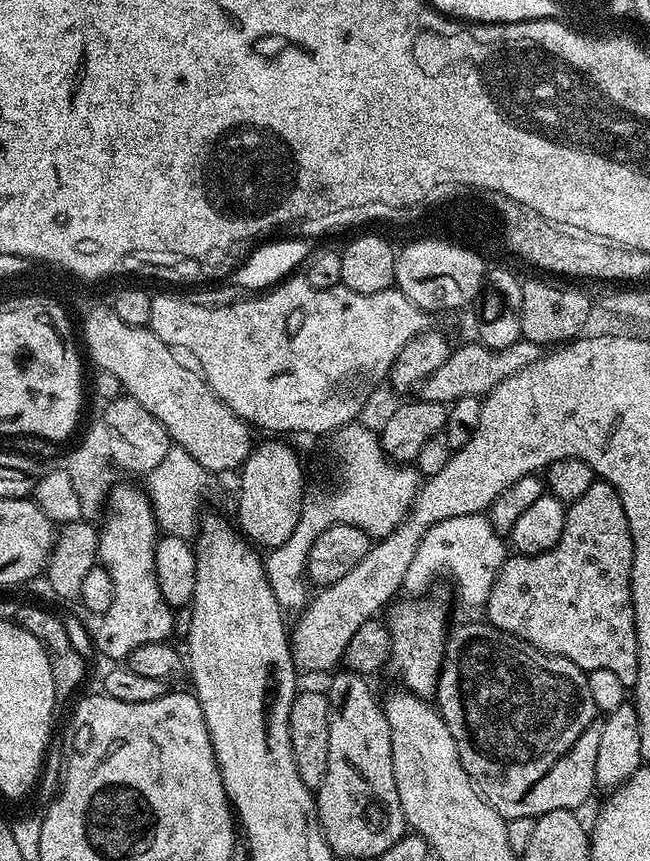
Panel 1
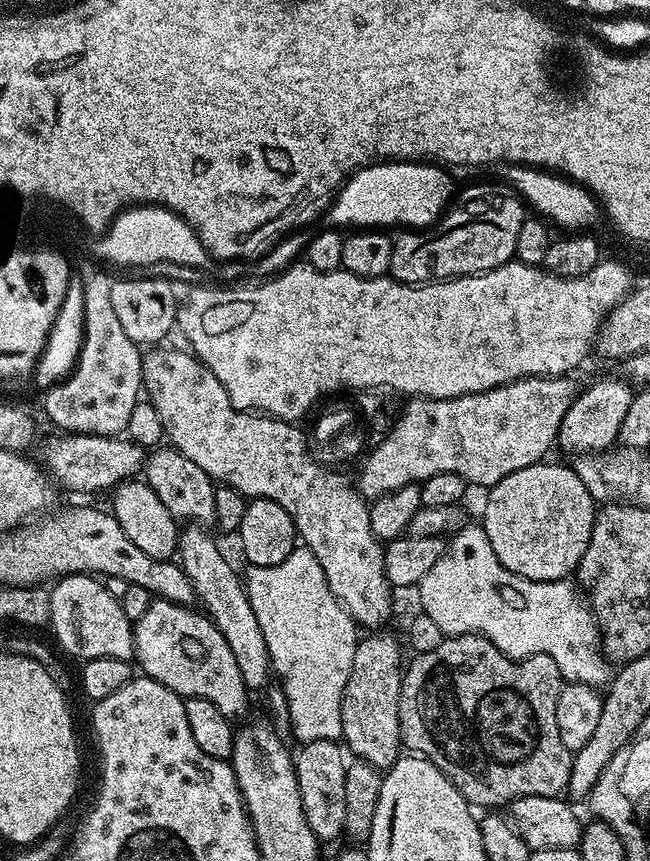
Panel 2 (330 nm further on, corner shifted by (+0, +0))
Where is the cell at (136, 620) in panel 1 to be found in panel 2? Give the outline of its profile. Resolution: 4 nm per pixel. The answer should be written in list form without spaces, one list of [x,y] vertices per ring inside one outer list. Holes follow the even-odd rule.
[[[153,599],[152,605],[134,621],[132,637],[139,671],[152,680],[162,682],[180,697],[206,698],[214,702],[218,710],[229,718],[237,718],[248,708],[250,691],[242,680],[234,654],[212,621],[203,611],[187,604],[175,604],[169,600]]]

